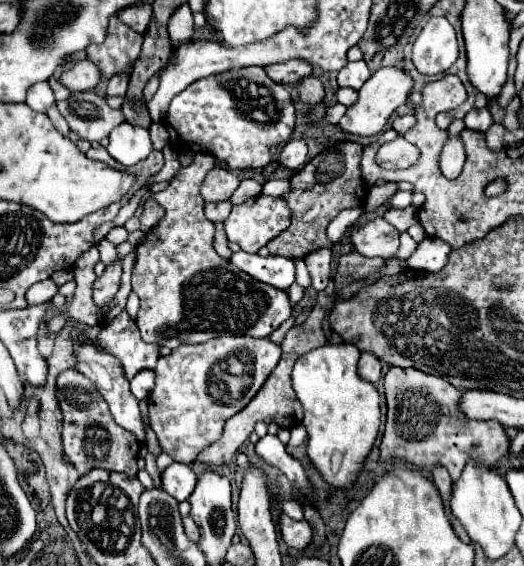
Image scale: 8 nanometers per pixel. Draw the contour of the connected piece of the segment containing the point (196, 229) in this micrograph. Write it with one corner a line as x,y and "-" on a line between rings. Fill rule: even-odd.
196,154
194,162
188,168
182,168
170,180
170,186
166,190
152,192
152,198
166,210
166,216
138,244
136,266
132,272
132,288
140,296
136,324
146,342
154,342
172,350
180,344
202,344
218,336
268,338
282,322
286,322
292,316
292,304
286,292
254,280
246,272
234,268
232,262
216,254
212,246
214,224
204,216
204,200
200,196
202,180
212,166
214,156

